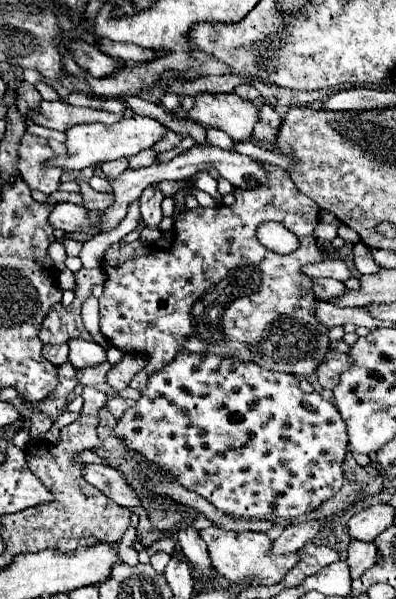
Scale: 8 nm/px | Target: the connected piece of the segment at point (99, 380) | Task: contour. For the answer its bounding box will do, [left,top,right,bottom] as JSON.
[77,361,117,397]

